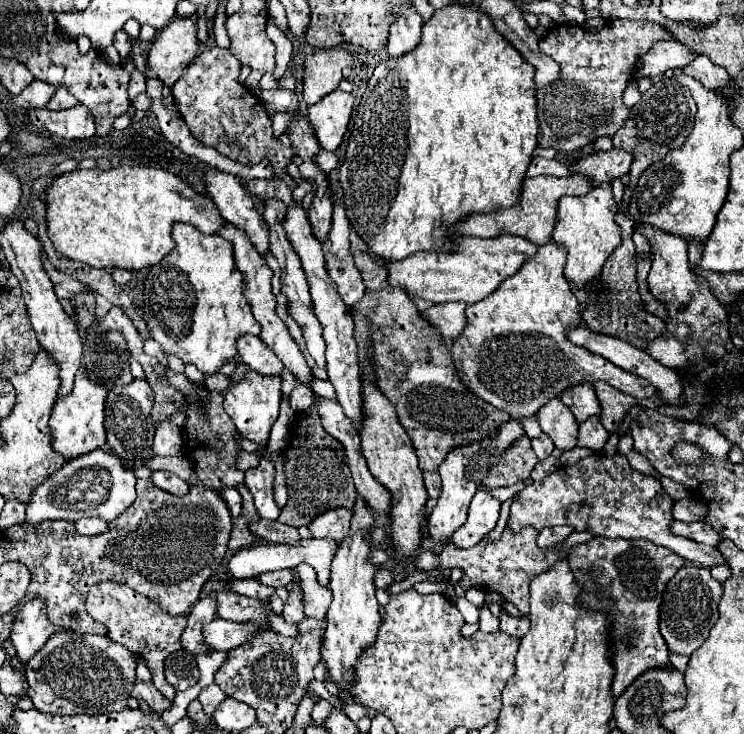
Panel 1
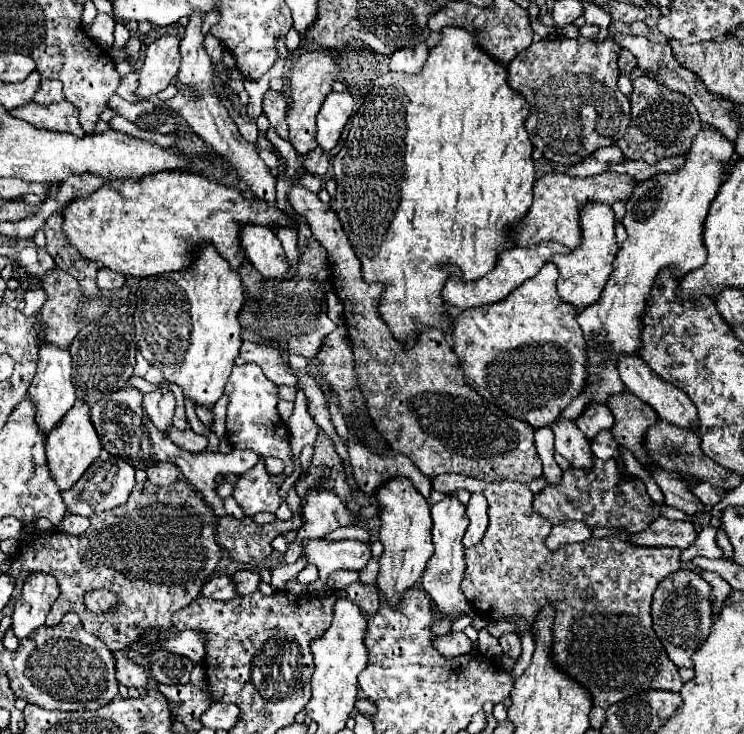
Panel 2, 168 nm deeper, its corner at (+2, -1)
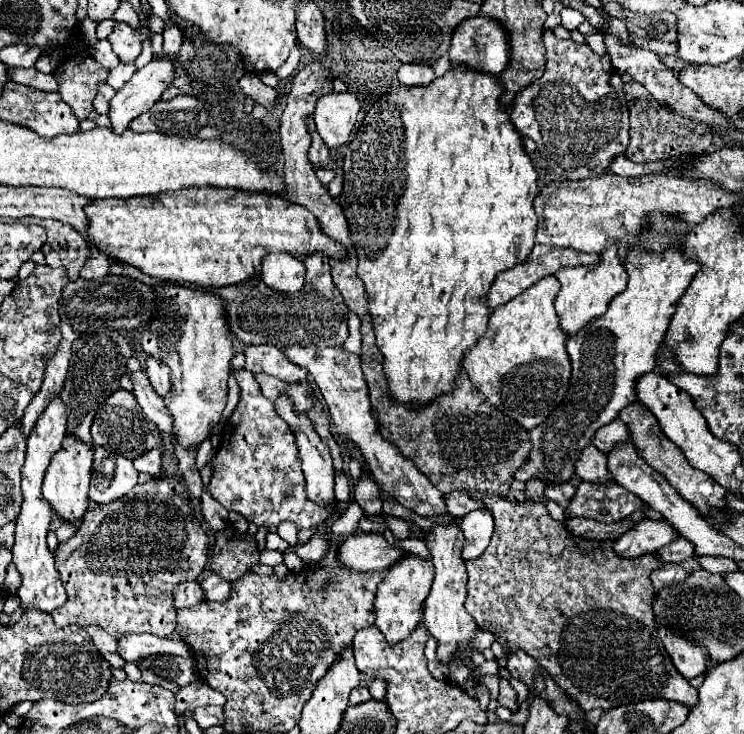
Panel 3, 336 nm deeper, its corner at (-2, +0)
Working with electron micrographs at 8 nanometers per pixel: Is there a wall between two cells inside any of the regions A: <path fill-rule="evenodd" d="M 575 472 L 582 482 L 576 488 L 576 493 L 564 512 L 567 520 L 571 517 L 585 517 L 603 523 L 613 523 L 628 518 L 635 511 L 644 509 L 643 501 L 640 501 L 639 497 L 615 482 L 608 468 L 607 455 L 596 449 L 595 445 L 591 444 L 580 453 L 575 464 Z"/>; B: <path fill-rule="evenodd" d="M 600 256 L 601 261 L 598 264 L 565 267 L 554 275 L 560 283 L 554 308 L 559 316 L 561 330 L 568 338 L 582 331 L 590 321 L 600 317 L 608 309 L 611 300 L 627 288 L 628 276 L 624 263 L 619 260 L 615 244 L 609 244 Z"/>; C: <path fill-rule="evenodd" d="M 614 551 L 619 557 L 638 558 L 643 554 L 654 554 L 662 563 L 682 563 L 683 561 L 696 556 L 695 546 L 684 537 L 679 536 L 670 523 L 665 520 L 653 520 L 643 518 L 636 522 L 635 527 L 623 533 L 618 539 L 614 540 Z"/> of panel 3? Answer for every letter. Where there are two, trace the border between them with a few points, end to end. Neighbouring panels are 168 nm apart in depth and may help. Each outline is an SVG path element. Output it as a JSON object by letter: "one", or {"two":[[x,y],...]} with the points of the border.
{"A":{"two":[[582,481],[600,482],[602,484],[606,484],[609,481],[614,482]]},"B":"one","C":{"two":[[679,537],[658,548],[654,553]]}}

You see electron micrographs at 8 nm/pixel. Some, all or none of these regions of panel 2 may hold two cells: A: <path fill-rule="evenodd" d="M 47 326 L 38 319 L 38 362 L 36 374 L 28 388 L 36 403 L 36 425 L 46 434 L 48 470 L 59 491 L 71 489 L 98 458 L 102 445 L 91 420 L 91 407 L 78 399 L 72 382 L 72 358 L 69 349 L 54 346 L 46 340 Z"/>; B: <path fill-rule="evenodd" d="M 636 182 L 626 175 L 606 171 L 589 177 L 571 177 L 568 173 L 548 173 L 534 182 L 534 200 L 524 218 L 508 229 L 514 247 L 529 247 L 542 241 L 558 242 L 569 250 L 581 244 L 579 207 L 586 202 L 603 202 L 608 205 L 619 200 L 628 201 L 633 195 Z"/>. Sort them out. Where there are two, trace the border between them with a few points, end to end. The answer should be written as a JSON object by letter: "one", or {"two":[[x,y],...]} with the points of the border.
{"A":{"two":[[77,398],[62,417],[46,435]]},"B":"one"}

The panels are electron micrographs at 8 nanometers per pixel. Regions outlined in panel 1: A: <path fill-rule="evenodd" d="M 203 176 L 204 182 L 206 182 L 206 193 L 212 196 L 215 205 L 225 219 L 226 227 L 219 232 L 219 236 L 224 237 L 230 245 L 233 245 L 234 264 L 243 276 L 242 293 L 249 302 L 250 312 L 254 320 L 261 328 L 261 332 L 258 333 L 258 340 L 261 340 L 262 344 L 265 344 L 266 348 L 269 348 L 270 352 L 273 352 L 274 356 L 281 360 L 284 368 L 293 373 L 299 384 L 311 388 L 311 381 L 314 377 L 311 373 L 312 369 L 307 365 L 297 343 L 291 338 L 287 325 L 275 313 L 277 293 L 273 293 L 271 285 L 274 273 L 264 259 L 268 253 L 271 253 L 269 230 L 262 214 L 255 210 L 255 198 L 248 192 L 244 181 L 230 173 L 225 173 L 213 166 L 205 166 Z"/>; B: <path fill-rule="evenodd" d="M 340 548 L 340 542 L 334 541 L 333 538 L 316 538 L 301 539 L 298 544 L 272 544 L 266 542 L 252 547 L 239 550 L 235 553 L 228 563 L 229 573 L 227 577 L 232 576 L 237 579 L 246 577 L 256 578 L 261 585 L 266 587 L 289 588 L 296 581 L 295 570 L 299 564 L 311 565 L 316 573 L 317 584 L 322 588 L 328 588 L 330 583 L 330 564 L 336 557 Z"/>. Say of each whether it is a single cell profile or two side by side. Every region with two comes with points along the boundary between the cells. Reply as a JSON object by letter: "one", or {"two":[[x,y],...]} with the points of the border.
{"A":{"two":[[226,224],[229,223],[239,228],[263,257]]},"B":{"two":[[294,571],[282,568],[262,572],[256,578]]}}

